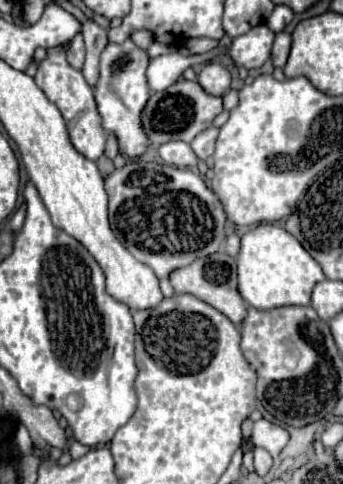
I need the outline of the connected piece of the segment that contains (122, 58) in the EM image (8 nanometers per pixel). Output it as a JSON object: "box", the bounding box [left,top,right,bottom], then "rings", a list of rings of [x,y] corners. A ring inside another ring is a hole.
{"box":[94,39,152,159],"rings":[[[126,39],[124,43],[108,43],[100,55],[100,77],[94,85],[94,99],[102,119],[102,129],[116,137],[120,155],[126,159],[138,159],[150,145],[146,129],[142,129],[142,109],[152,95],[146,79],[148,63],[150,57],[146,49],[138,47],[132,39]]]}

